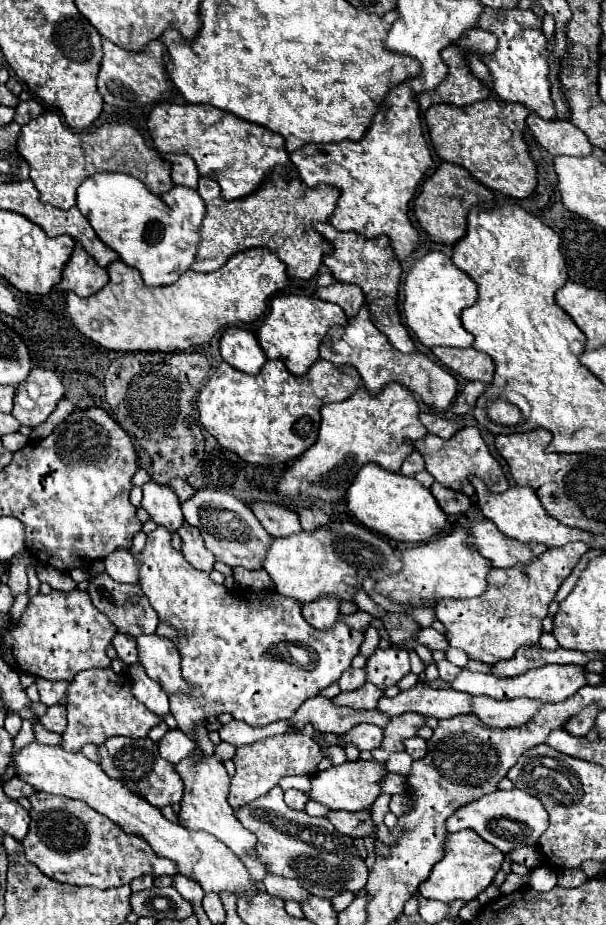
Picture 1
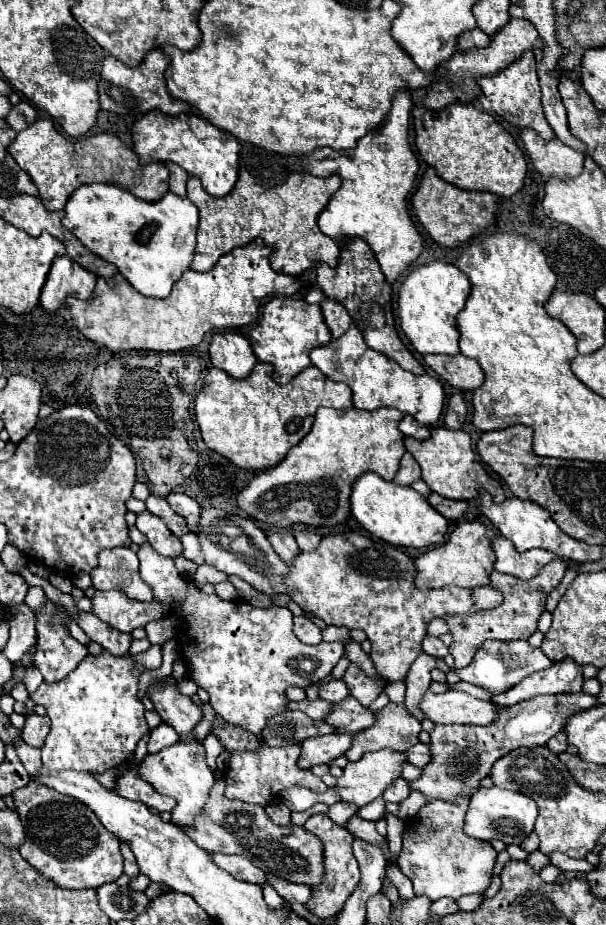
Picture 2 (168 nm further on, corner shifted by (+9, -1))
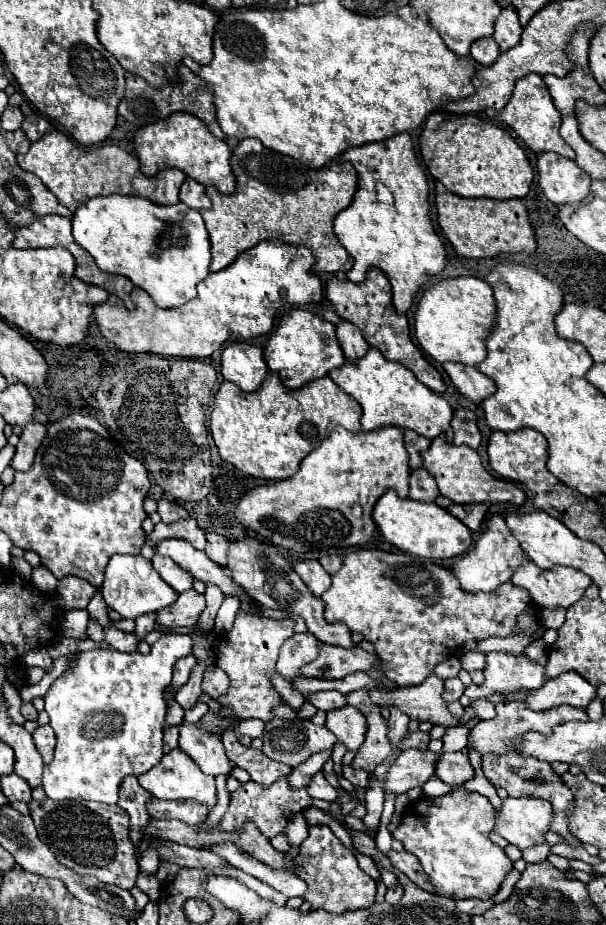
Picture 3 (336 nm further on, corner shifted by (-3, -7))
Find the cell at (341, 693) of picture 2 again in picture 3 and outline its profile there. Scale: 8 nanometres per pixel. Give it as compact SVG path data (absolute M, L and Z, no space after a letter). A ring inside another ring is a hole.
M322 690L314 694L304 694L304 702L314 704L318 710L336 710L346 704L346 696L336 692L336 690Z

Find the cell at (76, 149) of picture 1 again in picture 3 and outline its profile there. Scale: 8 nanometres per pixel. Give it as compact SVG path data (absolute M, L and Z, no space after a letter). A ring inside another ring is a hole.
M52 130L38 142L30 144L30 150L26 154L18 154L16 160L26 172L36 174L70 212L74 212L88 198L104 194L130 194L142 196L154 204L178 204L178 190L186 180L184 172L180 170L162 170L148 178L140 172L138 160L118 146L86 148L76 144L60 130Z

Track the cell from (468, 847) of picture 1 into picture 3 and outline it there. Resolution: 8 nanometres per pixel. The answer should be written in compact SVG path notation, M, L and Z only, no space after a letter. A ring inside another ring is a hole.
M452 788L452 792L446 796L422 796L416 802L410 802L402 812L400 826L392 832L392 838L400 840L406 852L420 860L440 896L454 900L486 900L498 892L502 880L512 870L512 860L488 838L488 834L494 830L494 814L496 812L486 796Z

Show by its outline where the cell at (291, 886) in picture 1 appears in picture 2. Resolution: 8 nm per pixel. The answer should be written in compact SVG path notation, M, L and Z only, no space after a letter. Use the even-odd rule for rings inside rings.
M214 854L214 862L218 862L218 866L222 866L224 870L228 870L230 874L234 874L238 880L246 880L258 886L268 884L268 876L264 870L260 870L258 866L254 866L250 860L246 858L238 858L238 856L224 856L224 854Z

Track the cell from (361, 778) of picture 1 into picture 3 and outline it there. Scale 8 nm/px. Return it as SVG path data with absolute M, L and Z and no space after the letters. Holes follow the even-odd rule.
M404 750L400 758L390 766L388 780L386 780L386 792L404 794L410 788L424 786L424 782L434 776L436 762L440 754L430 750Z

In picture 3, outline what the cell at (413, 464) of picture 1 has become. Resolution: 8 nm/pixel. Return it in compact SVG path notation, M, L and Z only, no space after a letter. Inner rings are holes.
M424 468L412 470L408 498L418 502L434 502L436 496L438 496L438 486L434 484L434 478Z

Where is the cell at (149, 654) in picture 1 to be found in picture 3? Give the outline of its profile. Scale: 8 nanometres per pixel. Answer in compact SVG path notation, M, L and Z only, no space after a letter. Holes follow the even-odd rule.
M180 724L180 748L196 760L200 770L210 776L230 776L234 762L228 760L222 742L198 728L198 724Z

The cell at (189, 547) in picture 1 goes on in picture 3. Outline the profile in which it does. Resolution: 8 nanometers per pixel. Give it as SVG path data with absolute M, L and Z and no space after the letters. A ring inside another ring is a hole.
M158 500L156 502L158 504L158 514L160 514L160 518L164 520L164 522L174 522L174 520L182 520L182 518L186 518L188 516L188 512L180 506L180 504L176 504L176 502L168 502L168 500Z

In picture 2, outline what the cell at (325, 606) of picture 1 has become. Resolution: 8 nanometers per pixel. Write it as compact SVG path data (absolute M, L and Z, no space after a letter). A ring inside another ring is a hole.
M294 616L294 634L308 644L318 644L322 642L322 632L320 628L308 618L308 616Z

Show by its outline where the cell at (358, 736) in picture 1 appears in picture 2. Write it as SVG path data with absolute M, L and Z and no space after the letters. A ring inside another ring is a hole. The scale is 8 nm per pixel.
M328 734L328 736L316 736L302 742L302 756L300 766L310 768L314 764L330 764L332 760L346 754L346 750L352 746L354 734Z

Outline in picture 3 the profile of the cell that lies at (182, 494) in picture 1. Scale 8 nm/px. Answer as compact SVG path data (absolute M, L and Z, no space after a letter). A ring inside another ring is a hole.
M208 532L206 540L208 540L206 550L204 550L206 556L210 560L214 560L218 566L224 568L226 562L228 562L228 542L226 542L226 538L220 536L220 534L216 534L216 532Z

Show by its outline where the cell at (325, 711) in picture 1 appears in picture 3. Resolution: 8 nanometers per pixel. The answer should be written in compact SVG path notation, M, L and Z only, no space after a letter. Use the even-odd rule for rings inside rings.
M272 718L264 728L262 742L262 752L270 760L294 768L306 762L312 754L332 750L336 736L330 734L326 726L316 726L310 720Z

